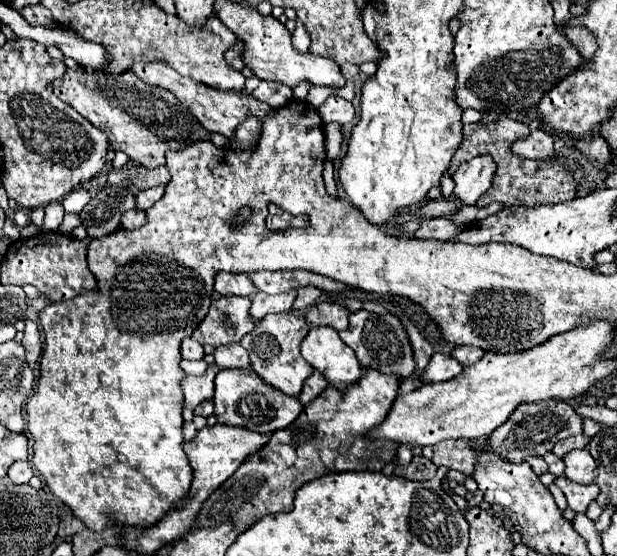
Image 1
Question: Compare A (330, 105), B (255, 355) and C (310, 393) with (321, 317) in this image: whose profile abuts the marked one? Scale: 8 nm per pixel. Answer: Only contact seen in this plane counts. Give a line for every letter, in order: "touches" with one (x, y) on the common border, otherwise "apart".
A: apart
B: touches (306, 320)
C: apart

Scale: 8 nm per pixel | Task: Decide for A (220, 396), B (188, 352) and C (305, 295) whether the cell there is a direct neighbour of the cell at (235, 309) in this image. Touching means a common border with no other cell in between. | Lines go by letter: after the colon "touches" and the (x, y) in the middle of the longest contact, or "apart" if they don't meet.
A: apart
B: touches (196, 340)
C: apart

